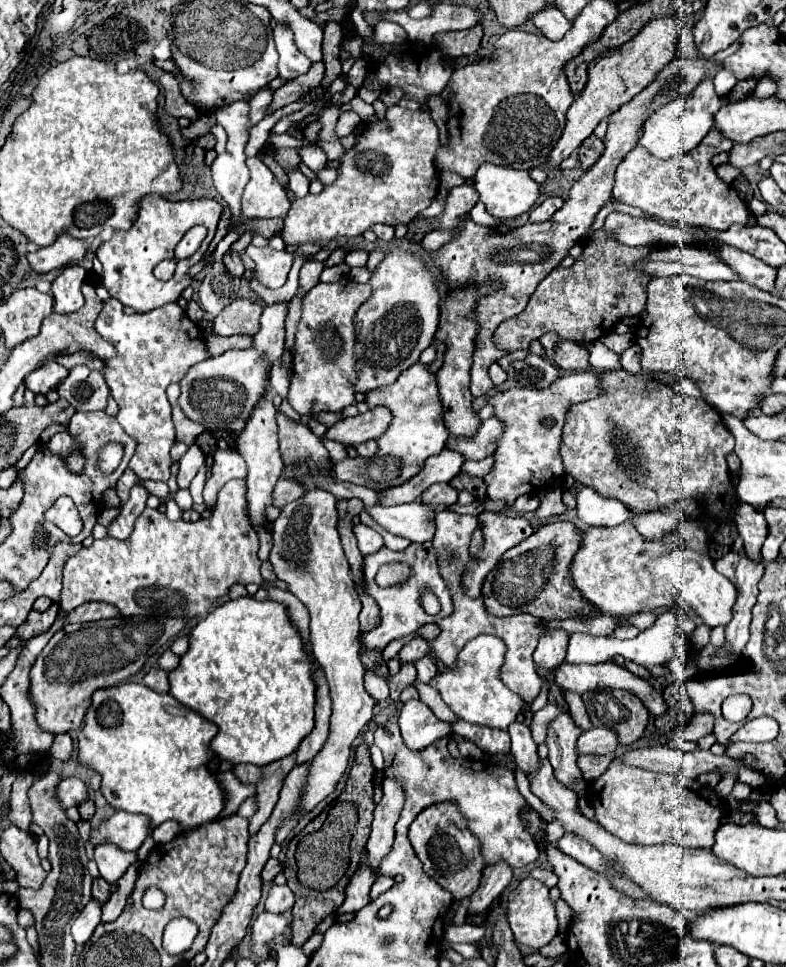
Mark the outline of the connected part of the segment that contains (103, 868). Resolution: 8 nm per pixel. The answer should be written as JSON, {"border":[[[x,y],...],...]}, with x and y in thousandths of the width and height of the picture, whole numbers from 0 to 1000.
{"border":[[[127,873],[120,883],[127,908],[132,908],[137,914],[145,914],[165,893],[173,891],[170,881],[150,881],[142,873]]]}

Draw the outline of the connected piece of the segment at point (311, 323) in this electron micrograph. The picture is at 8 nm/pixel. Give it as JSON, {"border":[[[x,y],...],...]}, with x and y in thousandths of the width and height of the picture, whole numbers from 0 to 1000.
{"border":[[[440,286],[422,294],[407,292],[389,304],[384,312],[384,329],[377,341],[374,391],[364,410],[382,430],[435,426],[450,416],[450,395],[455,393],[455,385],[450,381],[450,327],[471,304],[471,294],[455,294]]]}

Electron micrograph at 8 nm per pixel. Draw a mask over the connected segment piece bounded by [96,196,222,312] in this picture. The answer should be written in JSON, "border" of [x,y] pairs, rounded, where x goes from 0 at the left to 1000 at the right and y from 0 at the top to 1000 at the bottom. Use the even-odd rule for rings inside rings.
{"border":[[[186,203],[178,209],[176,225],[170,234],[163,240],[145,240],[145,244],[132,250],[122,259],[122,267],[130,271],[132,281],[130,281],[130,294],[137,300],[137,304],[148,310],[153,310],[158,316],[170,319],[173,323],[191,323],[196,319],[204,319],[214,312],[224,312],[237,296],[244,294],[244,287],[239,285],[239,277],[247,275],[249,271],[257,269],[260,261],[265,259],[272,242],[277,228],[282,223],[282,213],[272,207],[234,207],[234,209],[219,209],[209,205],[196,205]],[[247,234],[262,234],[265,244],[257,250],[257,254],[237,269],[224,269],[224,281],[214,292],[204,292],[196,287],[193,277],[214,267],[221,267],[221,256],[232,248],[232,244],[247,236]]]}

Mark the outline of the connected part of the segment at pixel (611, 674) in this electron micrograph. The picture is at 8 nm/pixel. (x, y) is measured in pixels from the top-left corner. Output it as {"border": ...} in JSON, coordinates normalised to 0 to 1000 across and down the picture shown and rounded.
{"border":[[[715,685],[712,689],[707,689],[702,693],[702,701],[705,705],[715,711],[715,714],[725,714],[725,716],[733,716],[733,718],[743,718],[748,714],[756,714],[756,711],[791,711],[791,714],[802,714],[807,716],[817,728],[822,728],[822,732],[830,736],[830,740],[840,740],[847,736],[847,728],[842,724],[842,716],[832,714],[822,703],[807,699],[802,693],[781,687],[781,685],[766,685],[766,687],[723,687],[723,685]]]}

